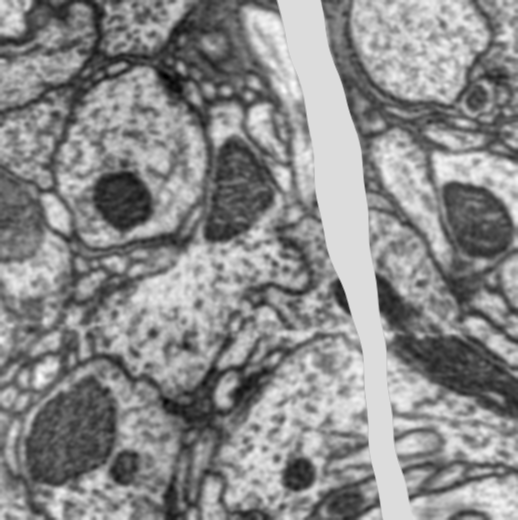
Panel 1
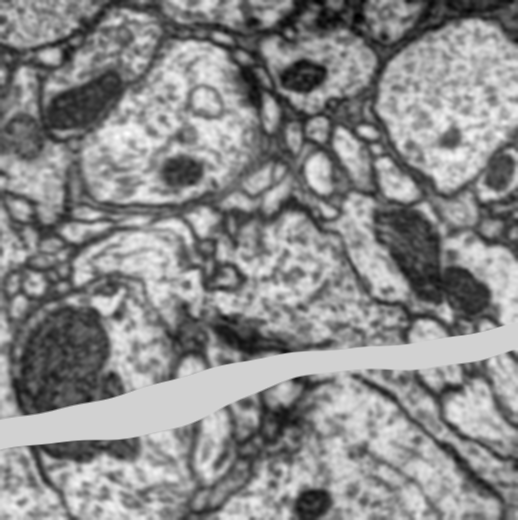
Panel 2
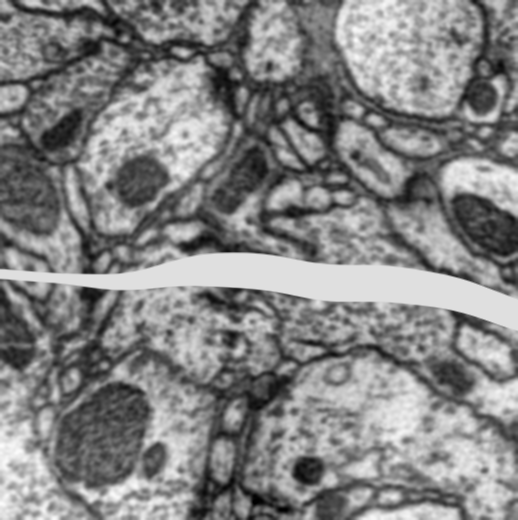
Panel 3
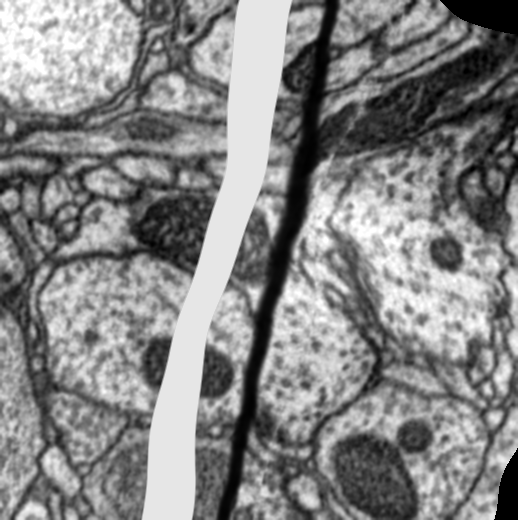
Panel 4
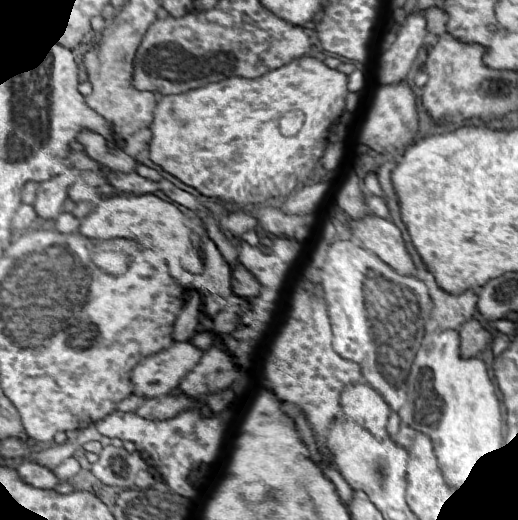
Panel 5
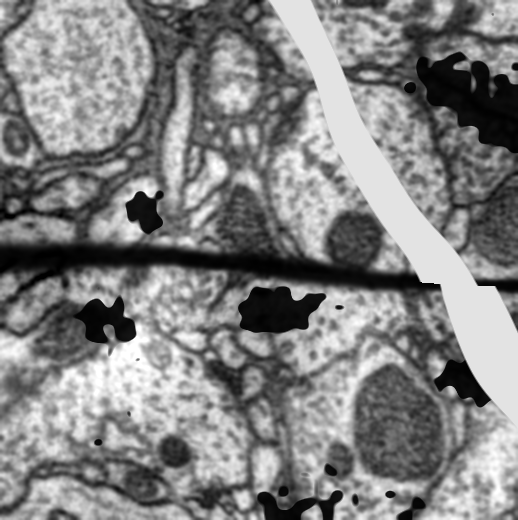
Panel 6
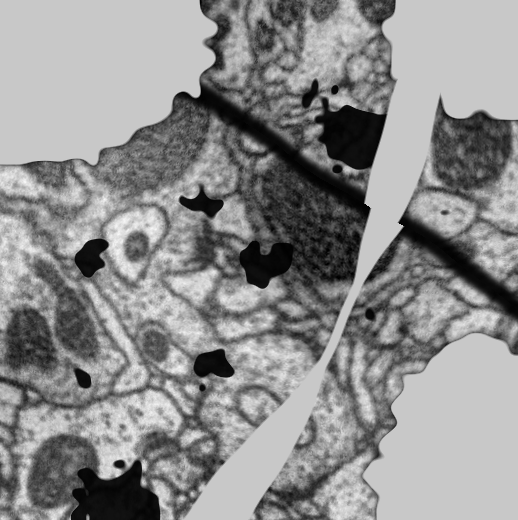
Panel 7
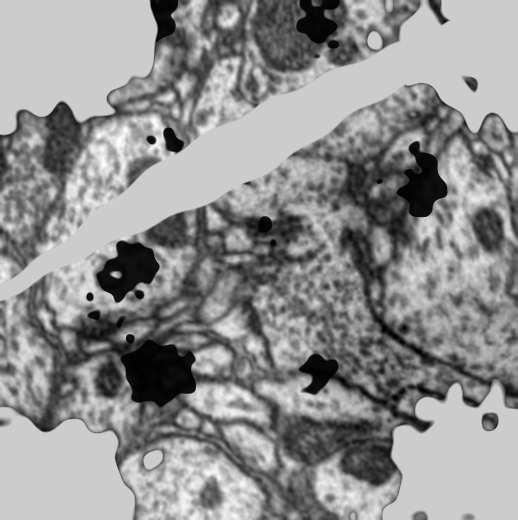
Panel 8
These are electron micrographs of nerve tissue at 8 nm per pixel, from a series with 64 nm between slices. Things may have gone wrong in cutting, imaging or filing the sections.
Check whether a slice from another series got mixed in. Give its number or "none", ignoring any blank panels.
7

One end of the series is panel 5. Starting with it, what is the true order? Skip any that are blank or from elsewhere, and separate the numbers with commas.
5, 2, 8, 3, 6, 1, 4

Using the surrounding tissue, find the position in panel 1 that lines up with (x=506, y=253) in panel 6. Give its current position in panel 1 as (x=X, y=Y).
(x=13, y=238)

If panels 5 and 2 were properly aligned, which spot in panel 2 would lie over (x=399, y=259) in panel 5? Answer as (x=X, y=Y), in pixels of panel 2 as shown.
(x=394, y=186)

